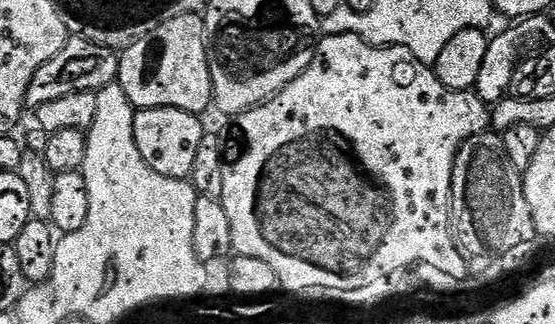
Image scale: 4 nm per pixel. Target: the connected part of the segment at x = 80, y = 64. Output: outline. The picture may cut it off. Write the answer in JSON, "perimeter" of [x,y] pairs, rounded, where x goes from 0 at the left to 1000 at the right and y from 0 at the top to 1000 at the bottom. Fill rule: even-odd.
{"perimeter":[[[133,108],[101,170],[101,182],[86,182],[72,219],[58,238],[58,256],[47,296],[47,321],[67,343],[79,318],[94,318],[94,306],[115,306],[115,293],[137,293],[144,281],[178,287],[187,269],[207,259],[213,247],[214,167],[193,139],[175,139],[160,127],[153,108]]]}

